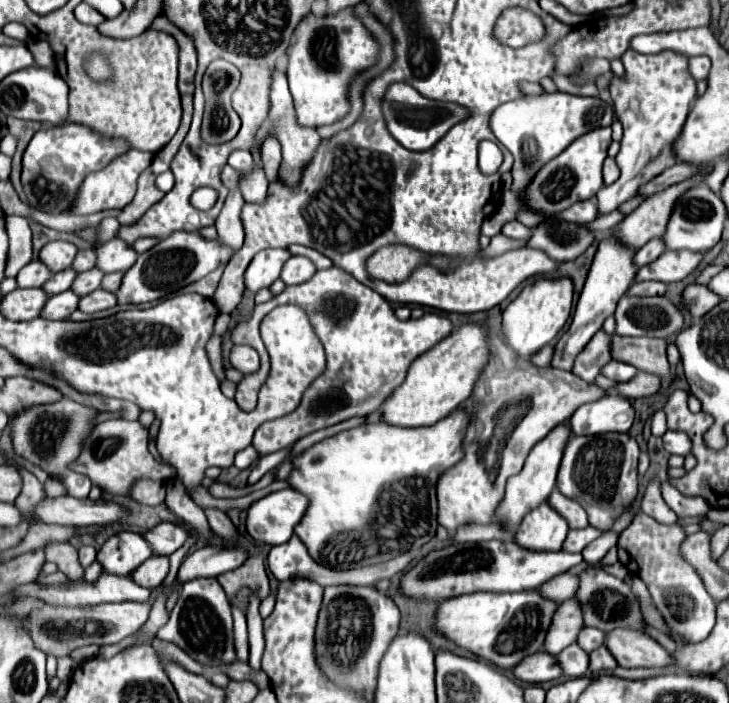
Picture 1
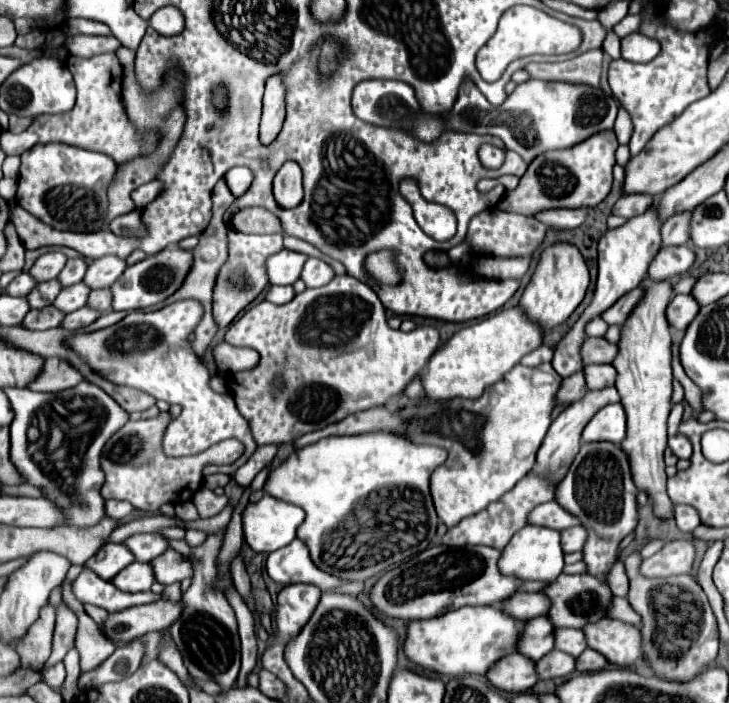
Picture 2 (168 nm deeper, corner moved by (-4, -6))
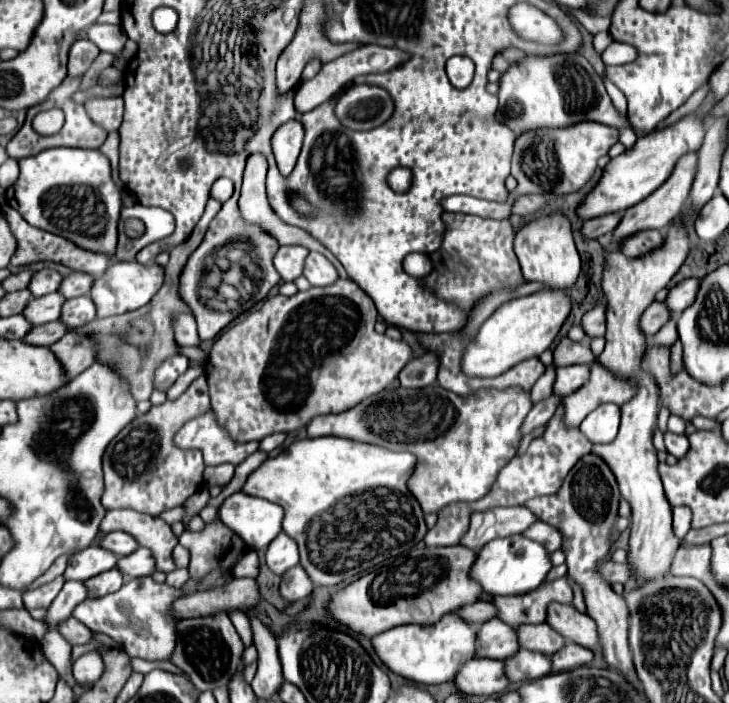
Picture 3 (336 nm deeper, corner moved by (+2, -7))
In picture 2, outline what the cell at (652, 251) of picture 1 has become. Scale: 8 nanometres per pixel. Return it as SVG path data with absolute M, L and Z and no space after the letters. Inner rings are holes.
M683 212L669 218L665 226L661 226L661 240L663 240L661 246L689 244L689 218L691 218L691 212Z

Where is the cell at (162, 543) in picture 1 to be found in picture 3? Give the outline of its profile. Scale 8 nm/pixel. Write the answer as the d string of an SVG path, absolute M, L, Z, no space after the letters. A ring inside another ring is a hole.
M113 531L103 537L103 543L99 543L99 547L115 553L117 557L123 557L123 555L133 553L139 545L135 543L135 539L131 535L123 533L123 531Z

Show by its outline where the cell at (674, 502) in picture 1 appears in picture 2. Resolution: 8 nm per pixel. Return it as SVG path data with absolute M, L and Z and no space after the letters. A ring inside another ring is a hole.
M677 504L675 506L675 522L681 532L693 532L701 524L701 518L699 518L697 510L693 510L693 506Z

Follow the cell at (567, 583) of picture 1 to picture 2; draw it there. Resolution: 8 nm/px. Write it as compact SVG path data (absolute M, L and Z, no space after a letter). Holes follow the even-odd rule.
M519 592L503 602L503 610L521 620L531 620L537 616L545 616L549 612L551 600L543 592Z

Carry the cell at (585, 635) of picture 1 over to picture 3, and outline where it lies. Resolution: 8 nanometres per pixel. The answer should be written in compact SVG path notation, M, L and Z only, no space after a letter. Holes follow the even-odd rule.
M523 623L515 629L515 635L519 639L521 649L539 651L543 655L553 655L567 643L557 631L547 627L547 623L537 623L537 625Z

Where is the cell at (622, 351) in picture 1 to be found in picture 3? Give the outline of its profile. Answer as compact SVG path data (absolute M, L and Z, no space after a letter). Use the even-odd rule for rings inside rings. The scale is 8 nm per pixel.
M569 337L561 339L561 343L555 347L553 355L555 355L555 359L553 359L555 367L575 365L575 363L589 365L595 359L595 355L591 353L591 349L589 349L587 343L575 343Z

